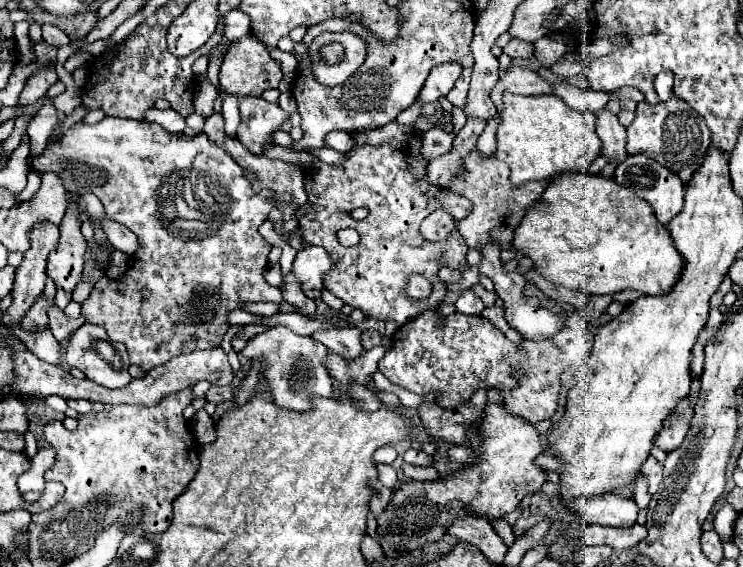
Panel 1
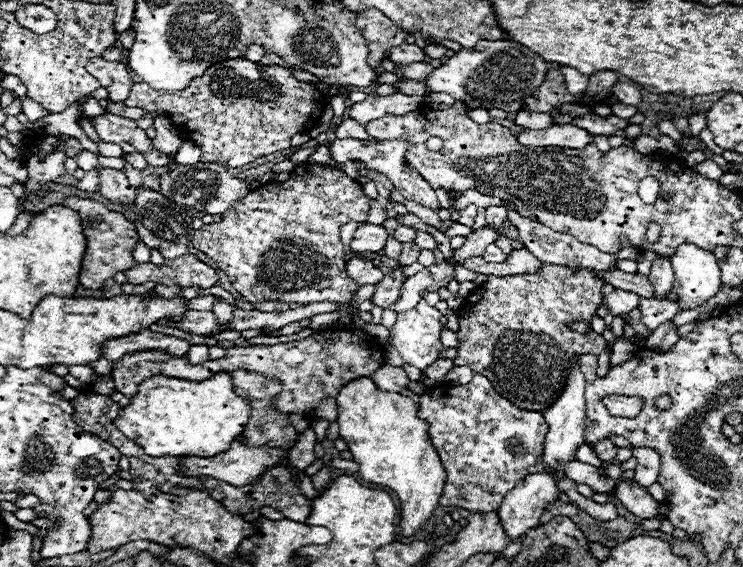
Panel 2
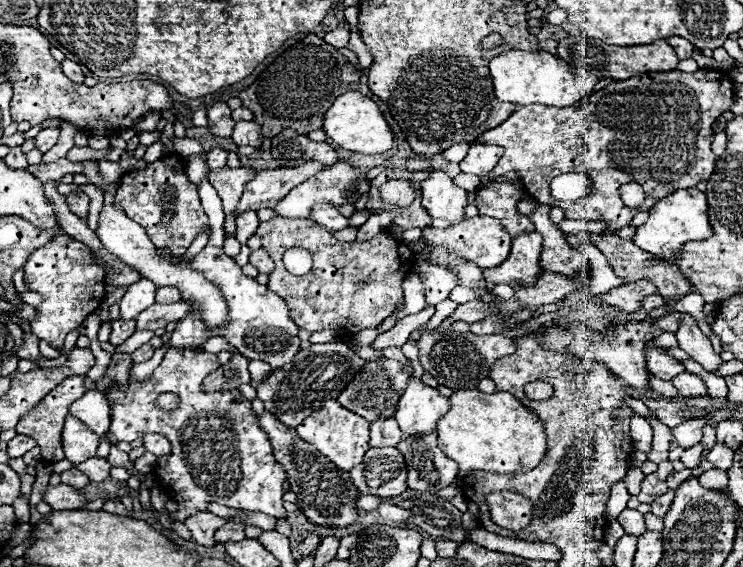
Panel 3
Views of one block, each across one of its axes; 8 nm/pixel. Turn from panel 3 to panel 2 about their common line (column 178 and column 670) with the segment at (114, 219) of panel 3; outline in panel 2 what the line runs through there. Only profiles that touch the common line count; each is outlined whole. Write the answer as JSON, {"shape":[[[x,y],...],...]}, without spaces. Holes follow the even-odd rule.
{"shape":[[[658,258],[652,262],[652,272],[648,276],[650,284],[654,286],[654,298],[664,300],[664,296],[674,286],[674,270],[668,258]]]}

